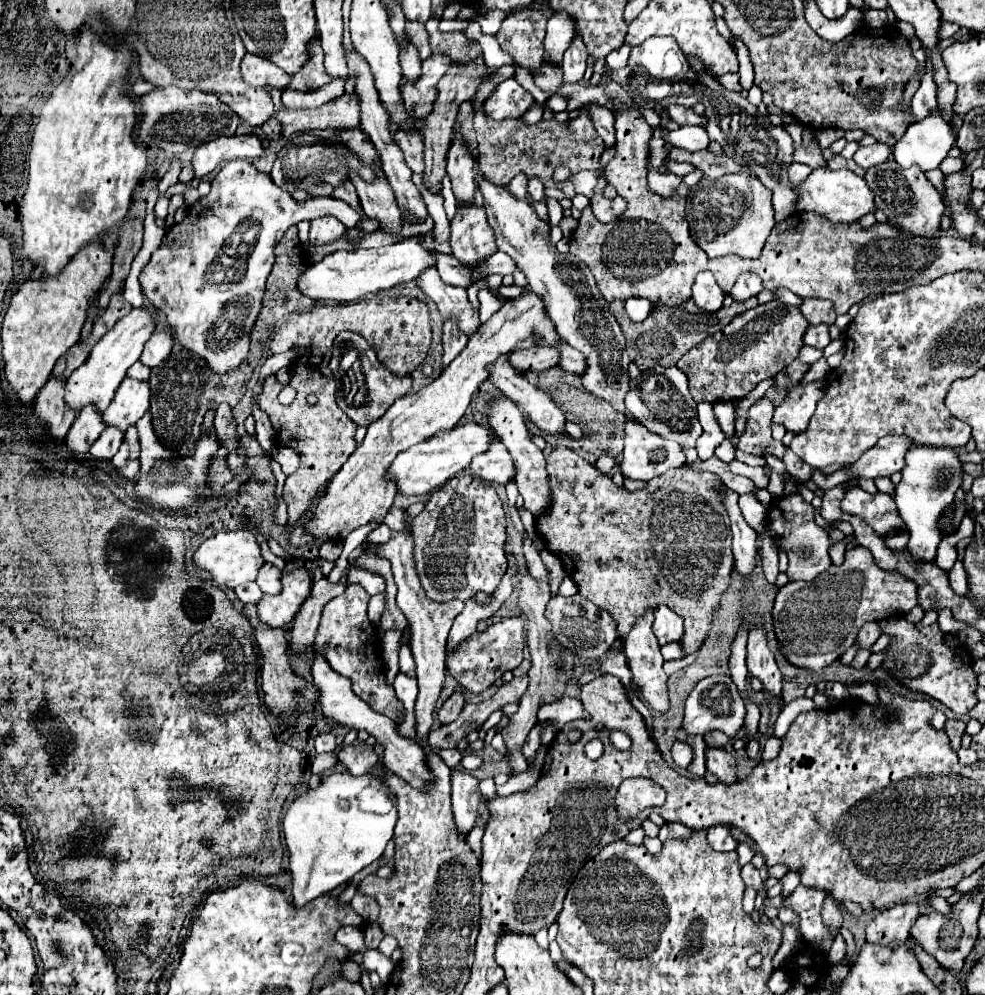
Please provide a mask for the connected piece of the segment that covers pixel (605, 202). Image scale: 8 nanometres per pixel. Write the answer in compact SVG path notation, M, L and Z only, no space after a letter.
M601 177L599 179L599 183L597 183L597 187L595 187L595 197L593 197L593 213L595 213L595 217L599 219L599 221L603 221L603 223L609 223L609 221L613 221L613 219L617 219L623 211L625 211L625 201L621 199L621 197L617 197L617 199L607 199L605 195L603 195L603 189L605 189L605 179Z

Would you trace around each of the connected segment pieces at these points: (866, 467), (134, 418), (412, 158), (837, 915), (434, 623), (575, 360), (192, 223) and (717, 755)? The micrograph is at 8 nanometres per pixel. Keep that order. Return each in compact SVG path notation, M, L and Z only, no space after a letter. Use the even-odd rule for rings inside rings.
M897 435L881 437L877 445L867 449L855 463L849 463L829 475L815 469L811 475L811 481L821 491L829 491L853 477L877 479L883 475L893 475L895 471L901 471L905 467L905 453L909 447L911 445L909 441L905 441L905 437L897 437Z
M125 377L103 413L103 423L107 427L117 427L121 431L127 431L131 425L135 425L143 413L149 409L149 383L147 381L135 381Z
M417 129L395 131L395 143L405 155L405 163L413 173L423 173L423 139Z
M829 897L825 899L825 909L823 909L823 917L825 917L825 923L833 929L833 935L839 933L841 929L841 921L843 921L843 915L841 915L841 909L839 905Z
M409 531L405 533L393 533L391 541L385 545L377 545L377 555L383 559L391 561L395 583L399 587L397 593L397 605L405 613L411 629L411 651L417 663L417 681L419 681L419 695L415 701L415 731L417 731L417 743L427 743L429 731L433 725L433 713L437 699L443 691L443 681L445 681L445 643L449 637L449 629L453 625L453 619L457 613L463 611L465 603L463 601L449 601L445 605L429 601L425 597L425 591L421 589L417 571L415 571L415 561L413 561L413 541Z
M525 289L523 295L507 299L503 307L493 313L493 317L481 325L481 329L469 339L467 347L441 371L441 375L415 393L399 397L383 417L367 427L367 435L361 445L353 451L347 463L337 471L337 475L327 483L317 507L305 519L305 533L315 539L335 539L343 541L353 529L363 527L371 521L381 523L387 509L393 505L393 485L385 485L385 469L393 463L397 453L457 425L465 413L465 401L471 401L477 385L489 377L489 367L505 353L511 353L517 343L531 339L537 347L553 347L559 351L559 367L581 375L585 371L585 359L573 347L559 339L555 325L545 309L545 303L537 293Z
M229 161L211 179L209 195L189 205L187 217L165 233L161 247L143 267L139 275L143 295L155 313L165 315L167 327L183 349L199 355L209 371L231 373L249 355L249 337L263 307L261 299L275 261L275 245L291 225L323 215L333 215L347 227L361 223L365 233L377 229L375 221L353 211L341 199L297 201L251 163ZM227 303L229 315L225 313Z
M707 747L705 757L707 757L707 769L723 785L733 785L733 783L739 781L737 763L735 763L735 757L729 751L725 751L723 747Z

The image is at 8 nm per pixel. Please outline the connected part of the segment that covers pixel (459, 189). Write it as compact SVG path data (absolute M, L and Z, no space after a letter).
M457 127L453 133L451 149L447 153L447 173L453 183L453 193L459 205L467 205L475 197L475 163L465 149L465 141Z

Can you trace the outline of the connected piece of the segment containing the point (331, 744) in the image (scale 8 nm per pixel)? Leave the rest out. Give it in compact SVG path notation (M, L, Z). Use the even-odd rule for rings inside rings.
M323 731L315 737L315 749L317 753L325 753L325 751L335 751L337 749L337 737L331 731Z

